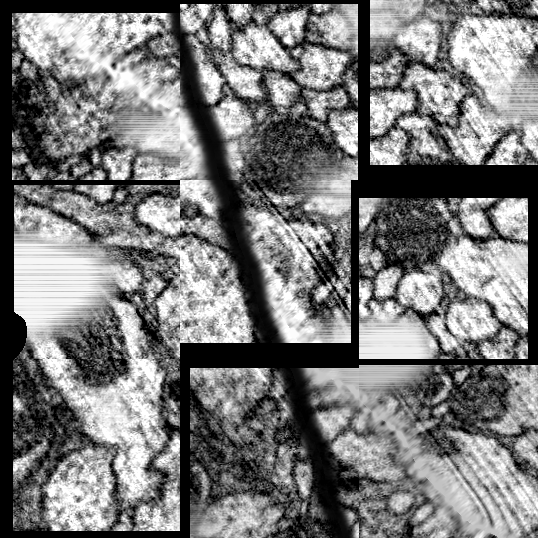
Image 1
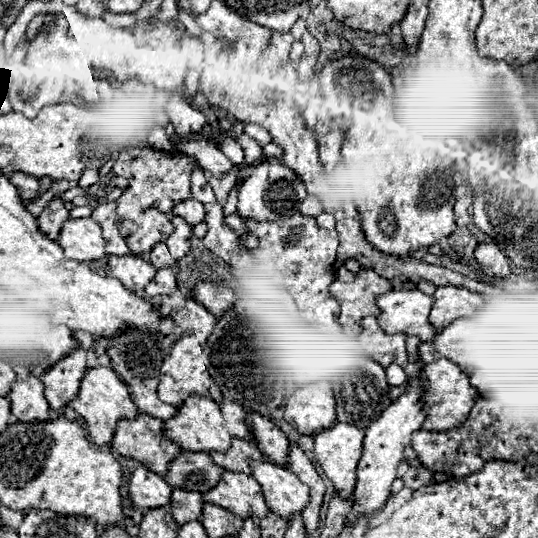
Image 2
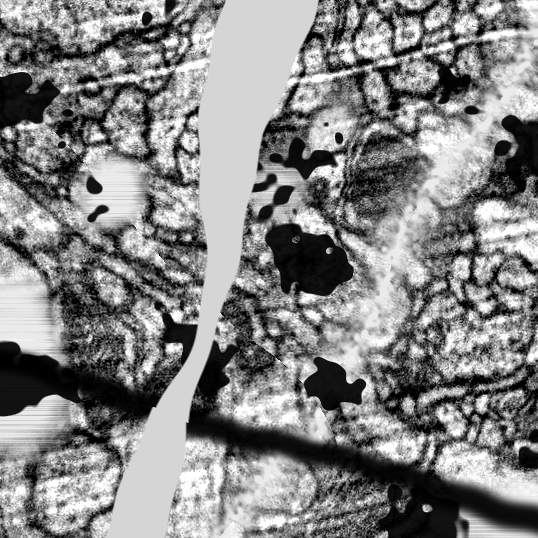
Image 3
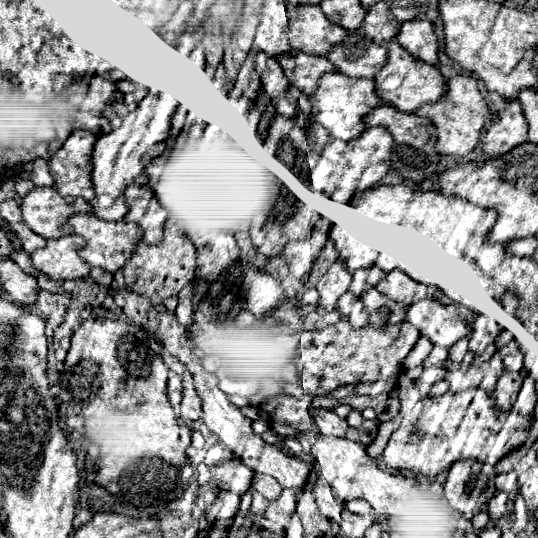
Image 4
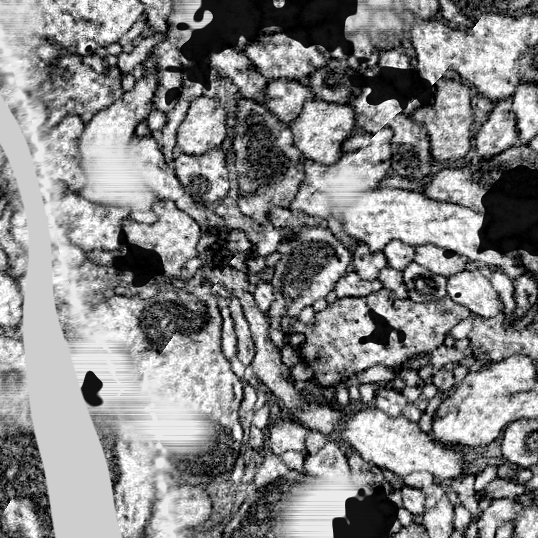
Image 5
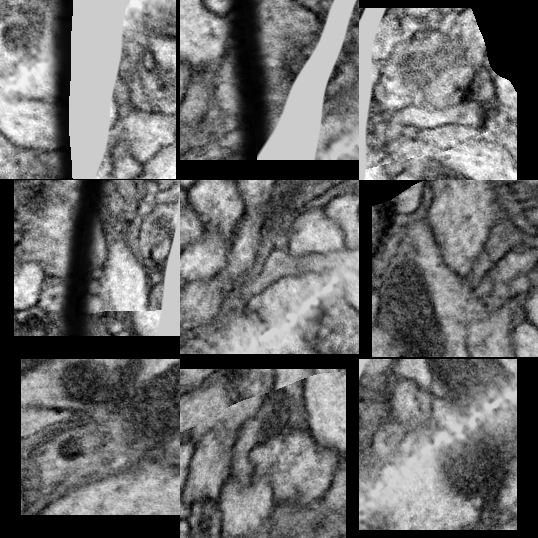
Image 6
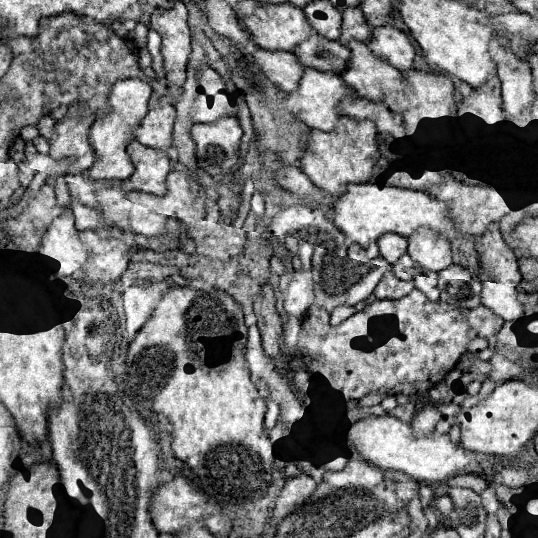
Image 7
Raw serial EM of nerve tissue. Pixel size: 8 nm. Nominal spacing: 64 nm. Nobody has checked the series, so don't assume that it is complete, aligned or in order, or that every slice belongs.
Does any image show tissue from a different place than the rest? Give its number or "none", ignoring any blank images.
none

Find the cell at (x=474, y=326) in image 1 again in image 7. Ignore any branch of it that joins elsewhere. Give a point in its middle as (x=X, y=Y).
(x=498, y=292)

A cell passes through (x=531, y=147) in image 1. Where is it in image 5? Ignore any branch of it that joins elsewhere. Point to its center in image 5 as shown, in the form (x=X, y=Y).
(x=533, y=104)

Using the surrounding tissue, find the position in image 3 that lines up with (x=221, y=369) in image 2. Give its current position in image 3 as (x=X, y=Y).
(x=417, y=168)

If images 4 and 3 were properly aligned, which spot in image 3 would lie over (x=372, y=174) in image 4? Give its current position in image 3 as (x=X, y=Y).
(x=473, y=177)

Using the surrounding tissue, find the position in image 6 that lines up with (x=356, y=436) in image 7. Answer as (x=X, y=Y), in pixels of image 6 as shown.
(x=378, y=380)

